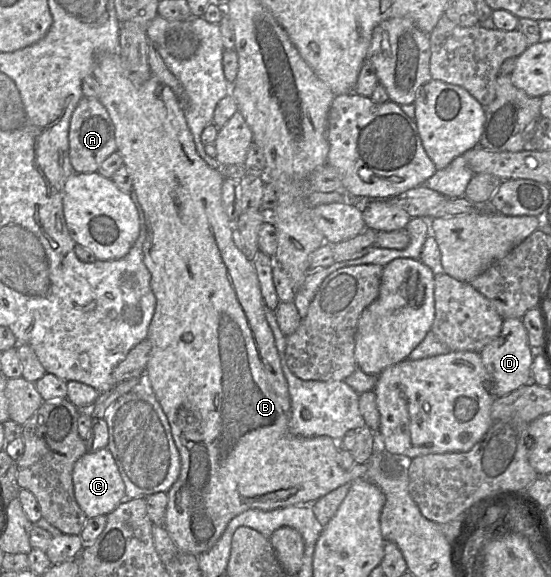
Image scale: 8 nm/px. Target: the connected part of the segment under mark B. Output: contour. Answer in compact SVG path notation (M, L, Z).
M113 53L113 54L103 54L100 55L94 65L93 71L92 71L93 77L96 79L99 85L99 98L98 100L102 103L102 105L106 108L110 119L114 125L115 130L115 141L117 146L117 151L119 155L121 156L123 160L123 166L126 167L128 173L130 174L131 180L132 180L132 186L133 190L136 192L138 202L140 206L142 207L142 210L145 215L145 222L147 227L147 235L146 239L143 244L143 260L144 264L147 266L148 270L151 274L151 289L156 297L156 307L155 312L152 318L152 321L149 326L147 339L151 344L151 354L150 359L147 363L146 369L145 369L145 383L147 386L153 391L155 394L155 397L159 401L164 413L167 416L167 420L169 422L170 428L171 428L171 434L173 436L175 445L179 451L180 460L181 460L181 470L179 473L179 477L176 480L176 482L171 486L169 491L167 492L168 495L168 503L166 507L166 514L165 514L165 521L164 521L164 528L169 533L170 537L174 541L174 543L177 545L179 549L186 553L193 554L195 556L198 556L199 554L208 551L211 549L215 543L218 541L218 539L222 536L223 532L225 531L228 523L232 518L239 515L240 513L247 511L249 509L260 509L264 511L274 510L277 508L285 508L289 506L294 505L311 505L315 501L317 501L322 496L326 495L327 493L331 492L332 490L336 489L339 486L342 486L347 483L347 473L345 470L341 468L339 465L339 443L335 441L330 436L322 435L322 436L316 436L313 438L304 438L293 435L289 431L289 413L291 409L291 400L290 395L288 391L288 383L286 381L286 378L283 374L281 363L280 363L280 357L278 350L275 345L275 339L272 333L272 330L270 326L268 325L268 322L265 317L264 312L264 299L261 293L261 288L259 284L259 280L257 277L256 269L253 265L253 262L249 261L245 254L239 250L236 245L233 242L232 238L232 229L231 229L231 221L229 220L228 215L226 214L222 202L222 185L224 182L225 177L221 173L221 166L219 169L214 169L207 165L202 158L199 156L195 142L193 139L193 135L187 125L182 103L178 99L178 97L175 95L173 90L159 81L155 76L151 76L150 79L145 82L141 86L136 86L132 83L132 81L129 79L128 74L126 70L124 69L124 66L121 61L121 57L119 54Z

